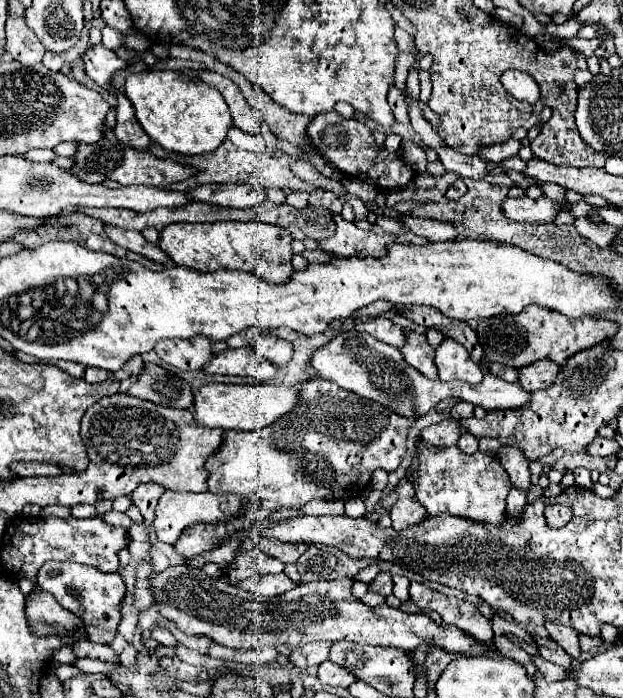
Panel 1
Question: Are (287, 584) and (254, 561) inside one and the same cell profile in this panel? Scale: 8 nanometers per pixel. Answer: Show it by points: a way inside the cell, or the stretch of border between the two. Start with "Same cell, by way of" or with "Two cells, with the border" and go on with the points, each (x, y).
Two cells, with the border (238, 585), (240, 583), (243, 583), (245, 580), (258, 578), (264, 575), (275, 575), (284, 573)

